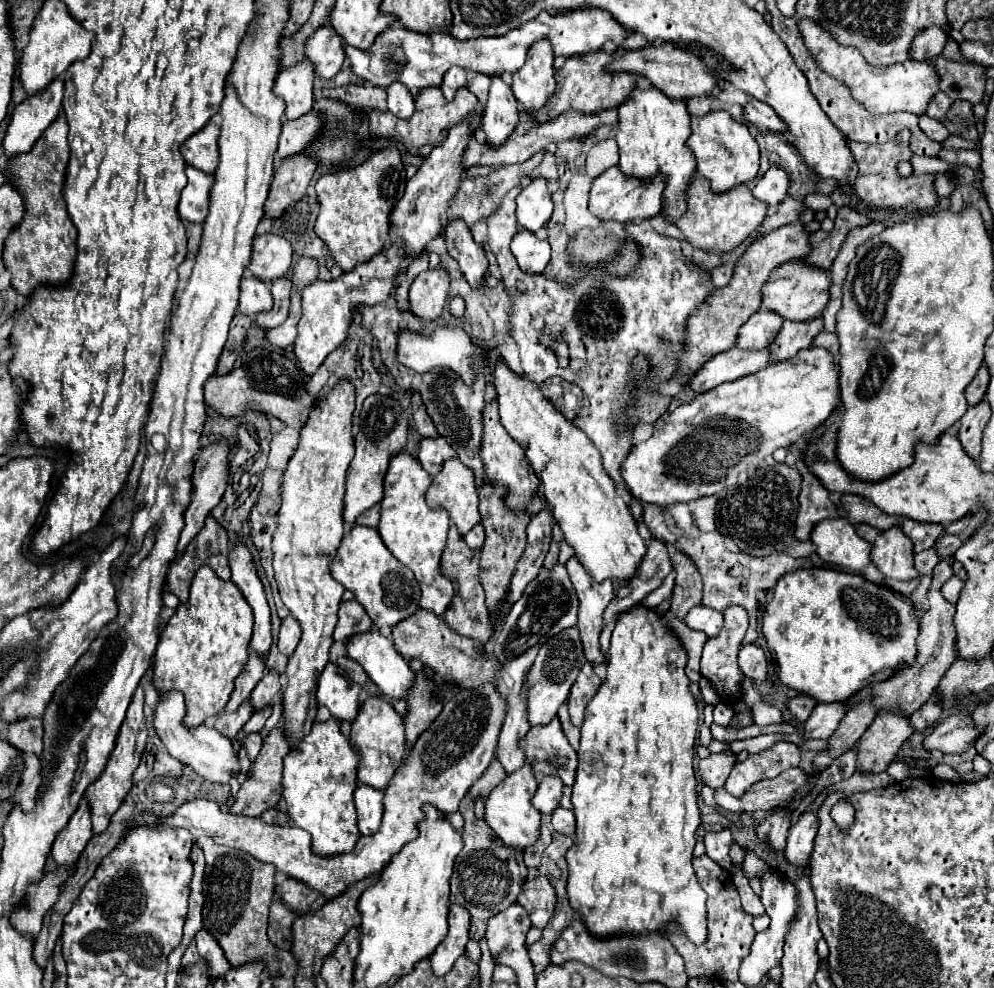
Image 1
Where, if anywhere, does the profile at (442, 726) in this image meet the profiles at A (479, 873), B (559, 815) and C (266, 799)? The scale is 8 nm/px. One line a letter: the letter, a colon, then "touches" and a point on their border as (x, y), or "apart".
A: touches (460, 801)
B: apart
C: touches (244, 815)

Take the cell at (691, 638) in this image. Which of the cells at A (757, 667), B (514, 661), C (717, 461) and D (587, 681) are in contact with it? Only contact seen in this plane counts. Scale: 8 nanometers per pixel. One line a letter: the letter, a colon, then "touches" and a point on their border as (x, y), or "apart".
A: apart
B: apart
C: apart
D: apart

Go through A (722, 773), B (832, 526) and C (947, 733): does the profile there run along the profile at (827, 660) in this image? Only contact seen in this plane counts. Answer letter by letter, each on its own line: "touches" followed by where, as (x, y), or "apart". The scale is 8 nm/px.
A: apart
B: touches (844, 569)
C: apart

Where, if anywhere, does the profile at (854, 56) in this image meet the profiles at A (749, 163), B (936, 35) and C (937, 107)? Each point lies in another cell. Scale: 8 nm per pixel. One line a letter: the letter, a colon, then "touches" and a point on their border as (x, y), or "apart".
A: apart
B: touches (920, 60)
C: touches (930, 101)

